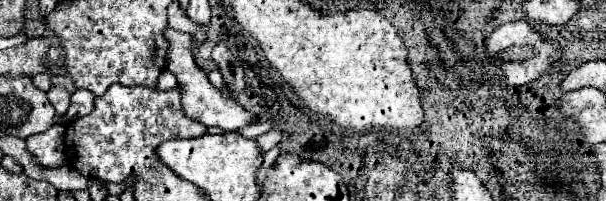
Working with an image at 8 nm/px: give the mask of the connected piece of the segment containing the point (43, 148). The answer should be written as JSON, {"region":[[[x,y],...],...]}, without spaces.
{"region":[[[56,123],[46,133],[26,139],[26,149],[36,163],[40,163],[42,167],[58,167],[66,163],[64,153],[56,149],[64,143],[64,129],[64,125]]]}

